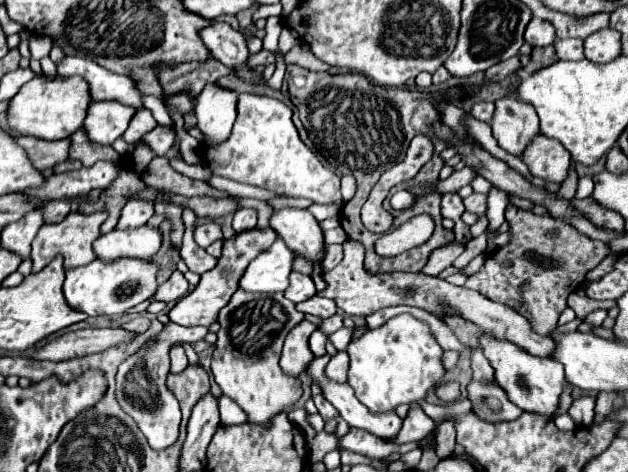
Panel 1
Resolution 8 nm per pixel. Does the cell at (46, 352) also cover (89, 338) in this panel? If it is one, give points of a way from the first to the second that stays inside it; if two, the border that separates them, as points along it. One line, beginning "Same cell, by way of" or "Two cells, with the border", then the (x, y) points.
Same cell, by way of (55, 351)

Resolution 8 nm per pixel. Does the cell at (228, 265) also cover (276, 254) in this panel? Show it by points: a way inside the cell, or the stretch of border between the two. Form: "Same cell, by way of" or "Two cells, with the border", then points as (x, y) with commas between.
Two cells, with the border (240, 286), (239, 281), (245, 274), (248, 264), (255, 257), (263, 253), (263, 251), (271, 247), (278, 238)

